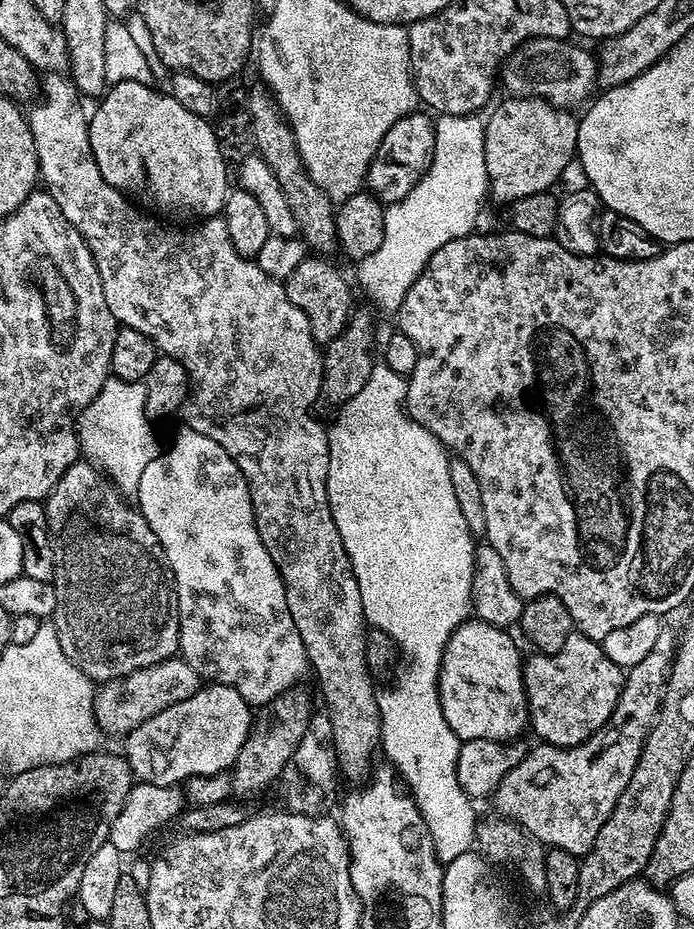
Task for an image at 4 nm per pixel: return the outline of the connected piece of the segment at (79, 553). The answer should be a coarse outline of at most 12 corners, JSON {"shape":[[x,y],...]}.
{"shape":[[77,462],[46,497],[62,654],[94,682],[180,651],[139,507]]}

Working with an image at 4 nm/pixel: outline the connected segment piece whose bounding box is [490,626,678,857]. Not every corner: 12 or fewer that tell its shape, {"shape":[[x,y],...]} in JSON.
{"shape":[[675,631],[627,669],[610,718],[540,742],[490,796],[548,848],[589,852],[660,715]]}

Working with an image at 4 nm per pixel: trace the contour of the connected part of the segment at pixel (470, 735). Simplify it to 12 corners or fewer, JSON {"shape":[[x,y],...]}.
{"shape":[[469,618],[440,663],[442,714],[461,741],[529,727],[522,655]]}

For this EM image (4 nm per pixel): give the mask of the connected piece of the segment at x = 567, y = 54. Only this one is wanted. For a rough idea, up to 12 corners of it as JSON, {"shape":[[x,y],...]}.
{"shape":[[567,39],[527,40],[498,73],[505,93],[561,110],[593,95],[598,60]]}

